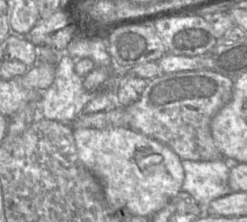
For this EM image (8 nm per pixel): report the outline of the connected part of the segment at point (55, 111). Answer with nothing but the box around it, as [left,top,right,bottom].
[37,52,106,124]

